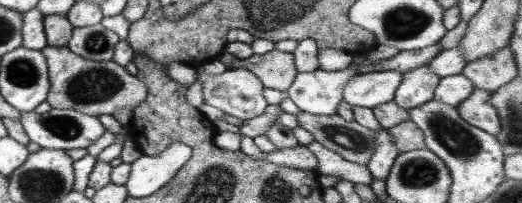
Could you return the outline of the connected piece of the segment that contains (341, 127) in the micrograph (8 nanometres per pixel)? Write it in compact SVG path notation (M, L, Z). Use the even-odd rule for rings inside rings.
M304 111L297 116L298 125L321 143L353 163L367 165L376 148L376 133L355 120L346 121L339 114L315 115Z

